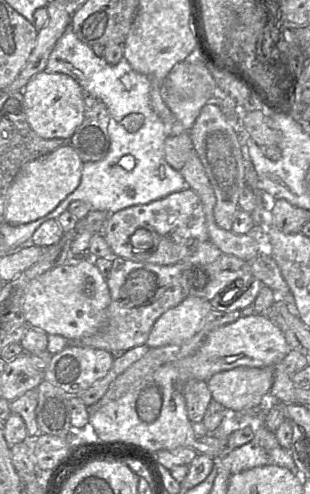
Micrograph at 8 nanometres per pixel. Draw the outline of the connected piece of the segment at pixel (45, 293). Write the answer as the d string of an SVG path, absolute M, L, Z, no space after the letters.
M84 259L77 265L57 266L34 278L25 289L23 312L29 326L73 341L96 333L106 324L110 303L107 279L94 260Z

